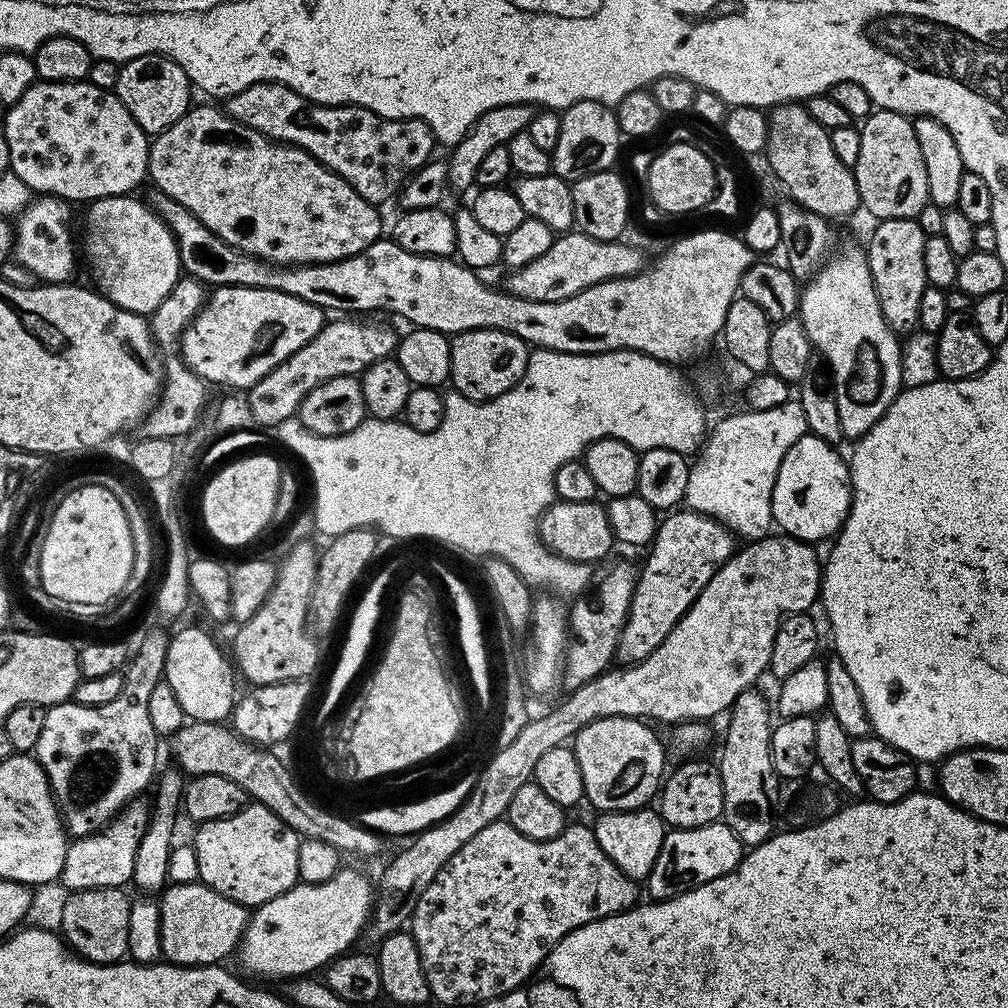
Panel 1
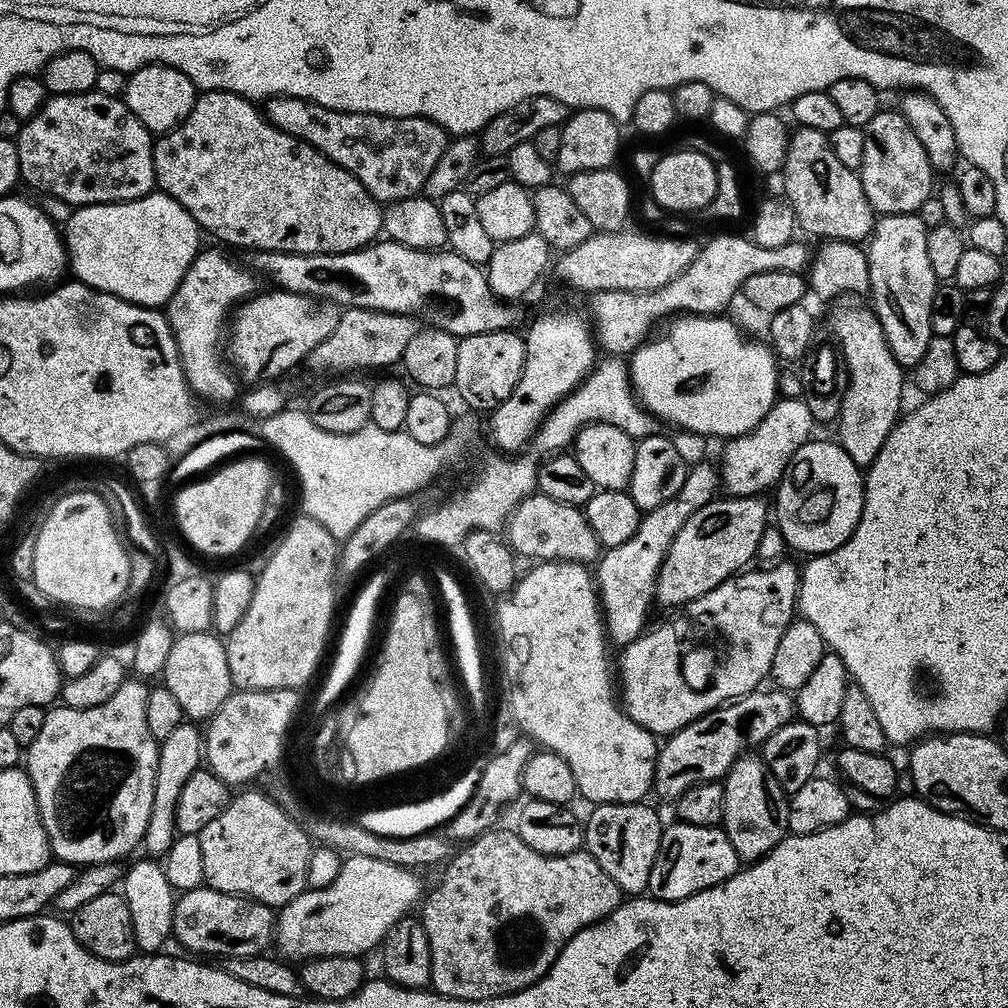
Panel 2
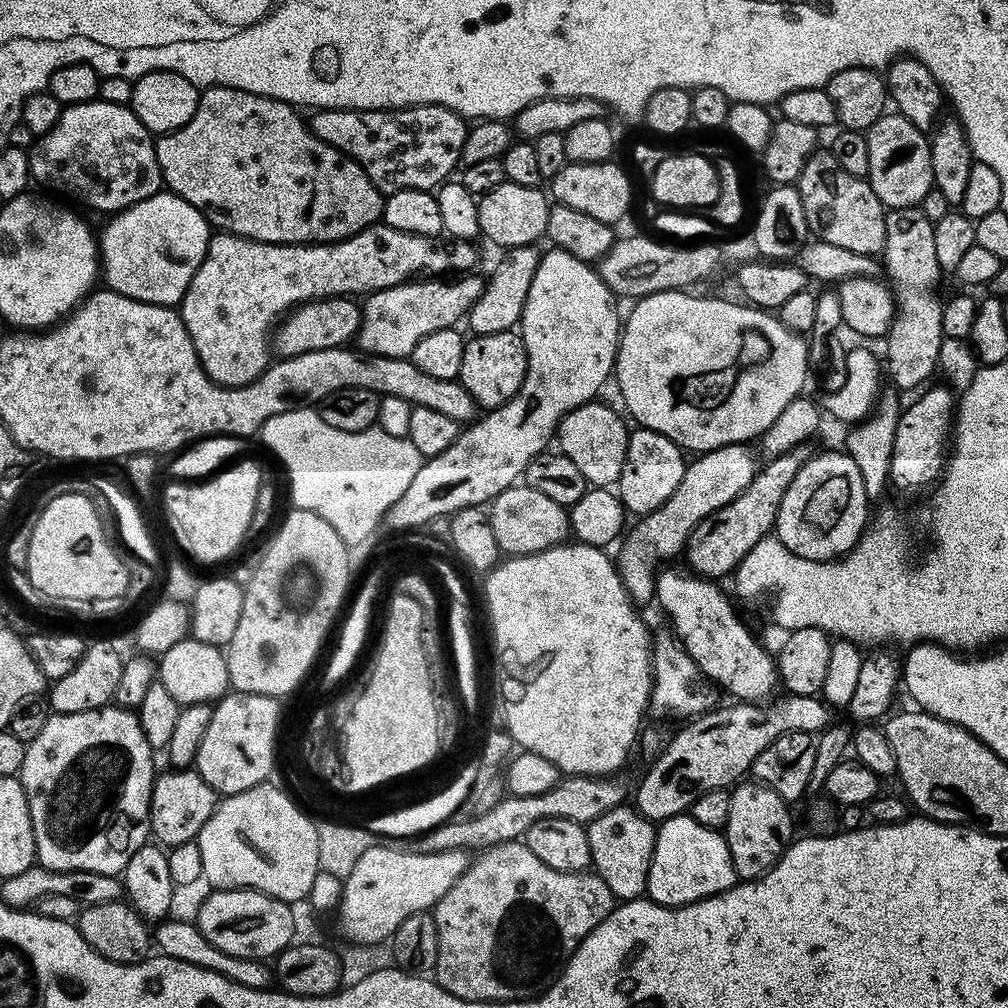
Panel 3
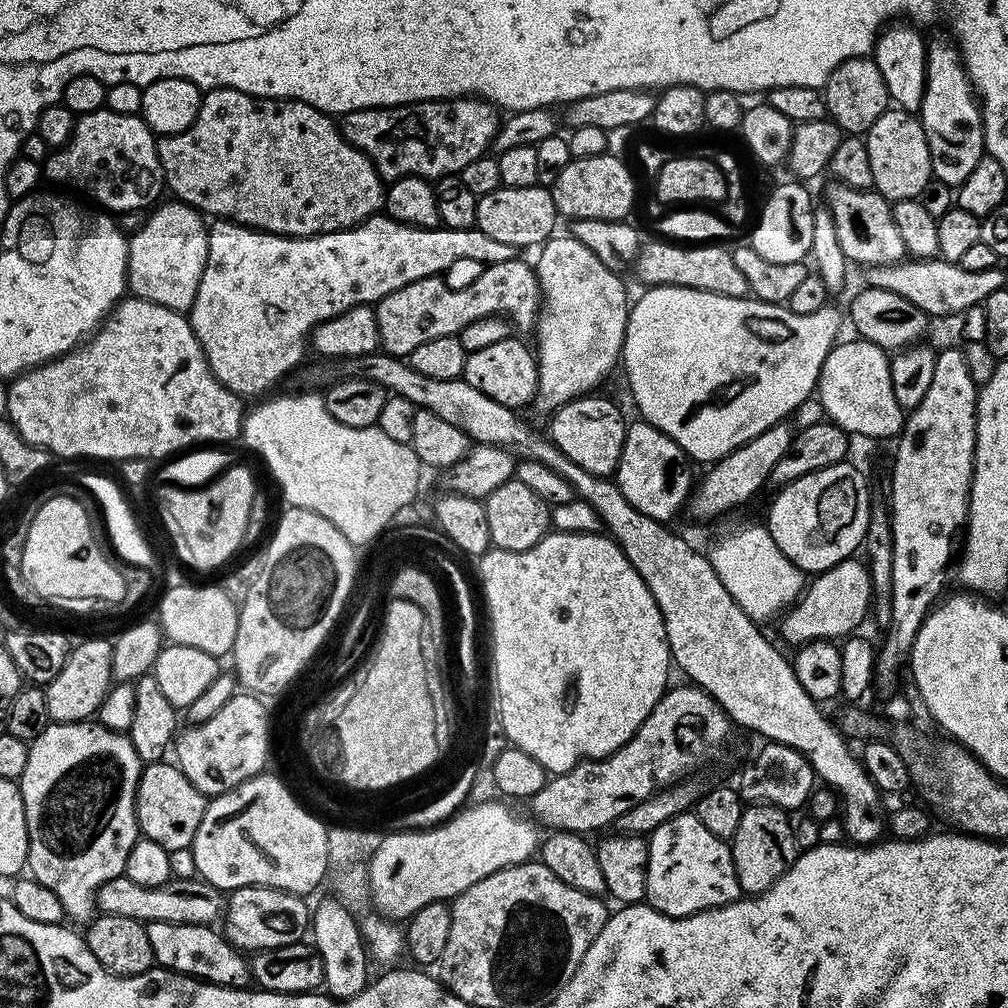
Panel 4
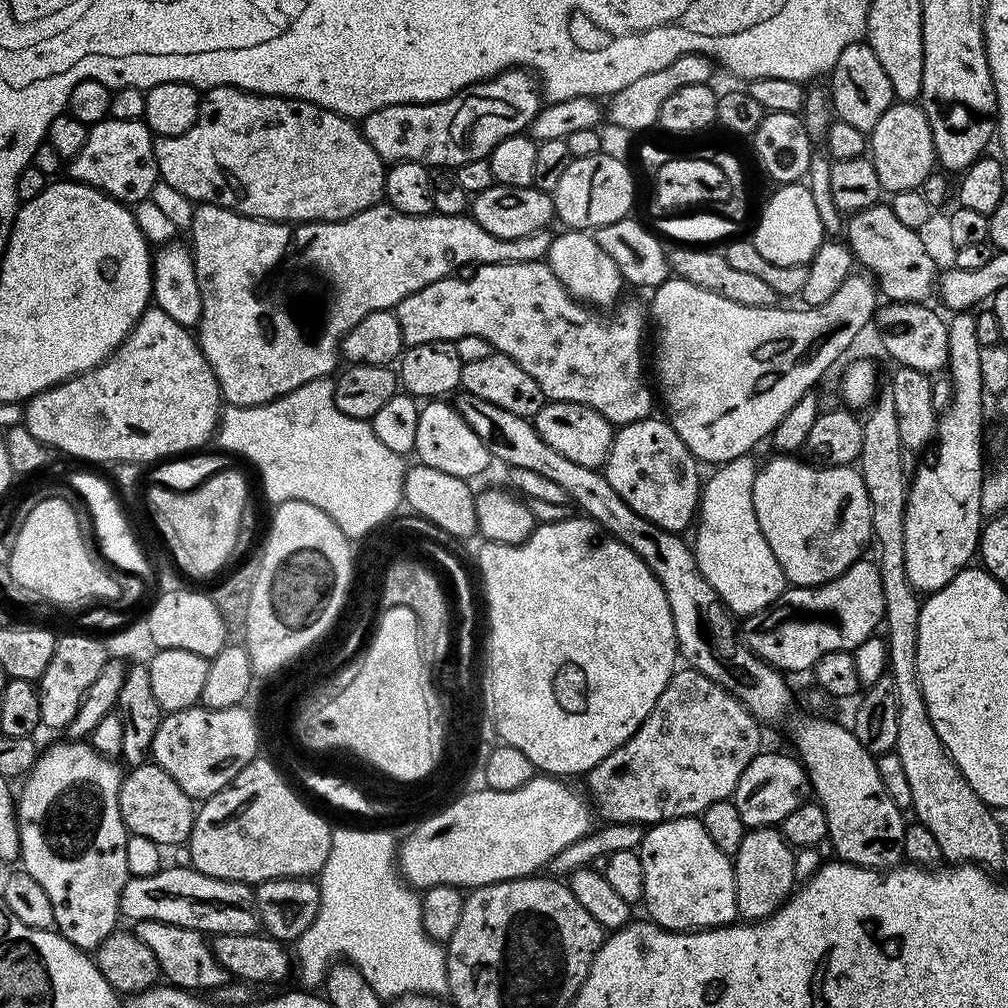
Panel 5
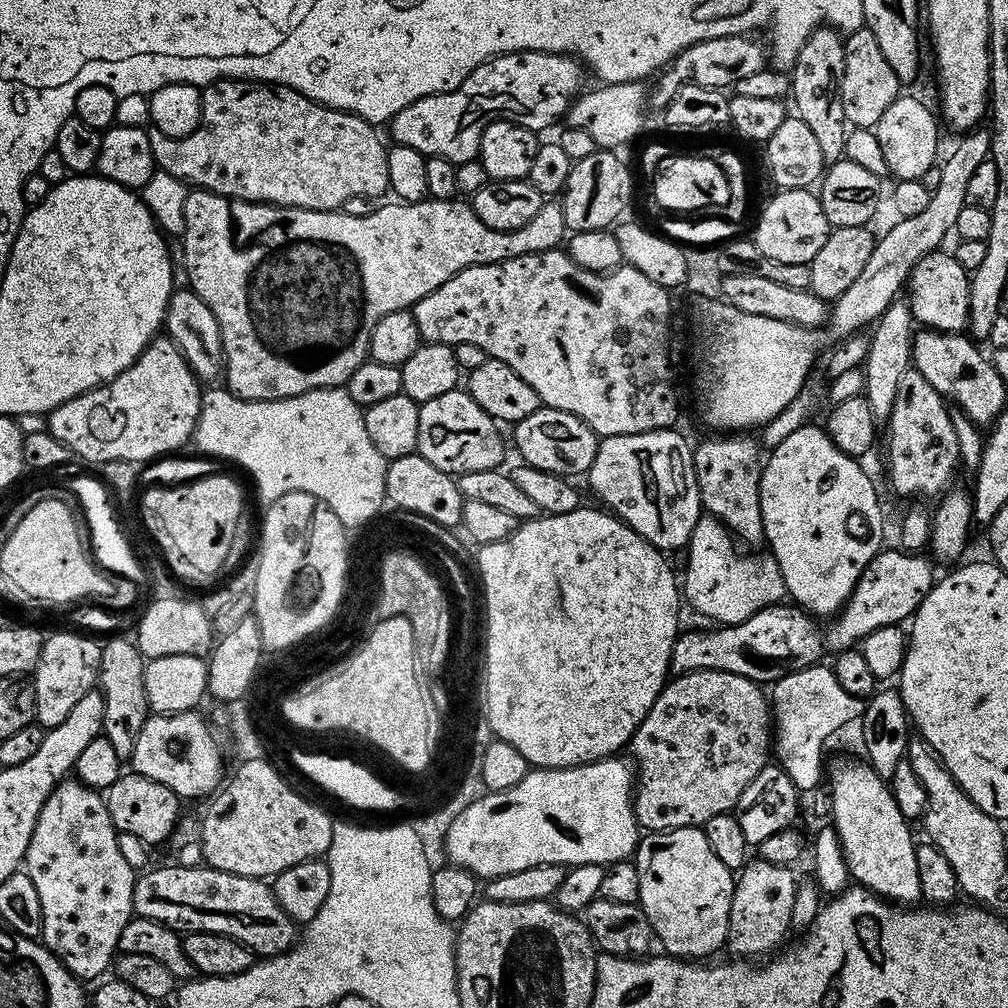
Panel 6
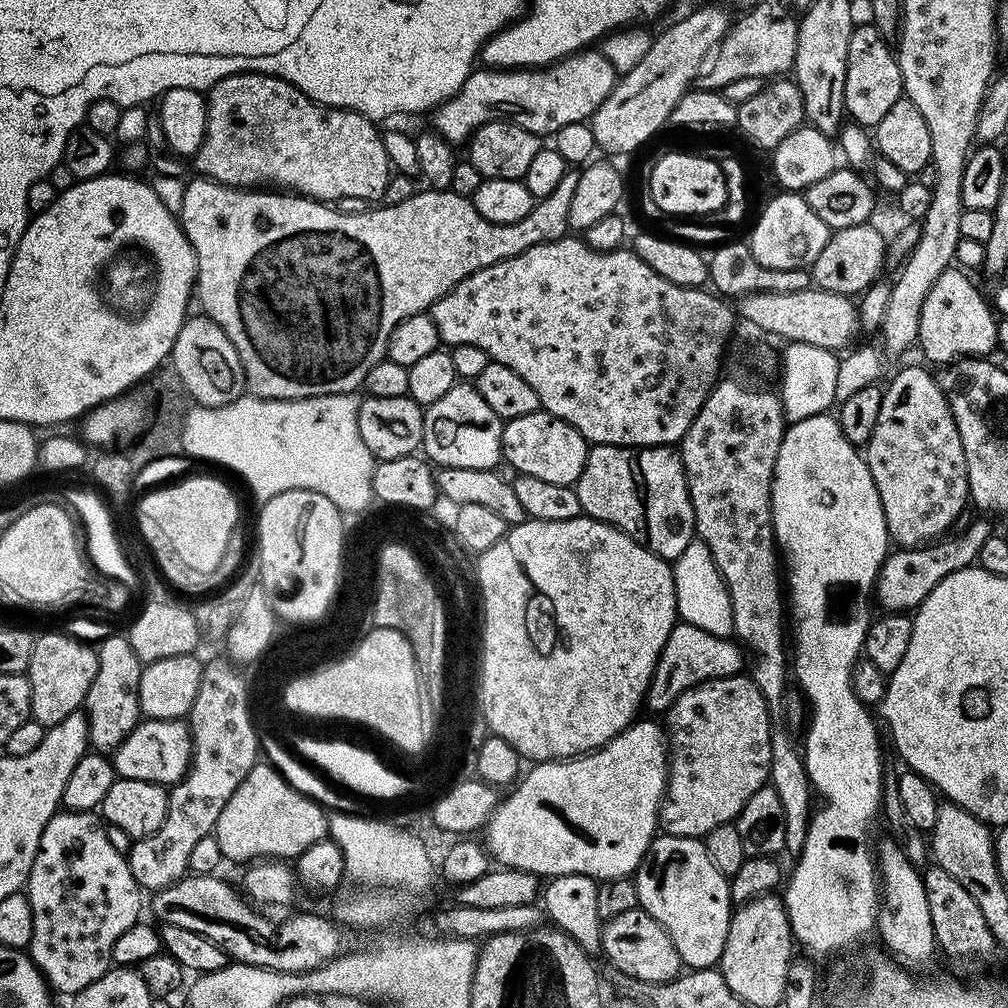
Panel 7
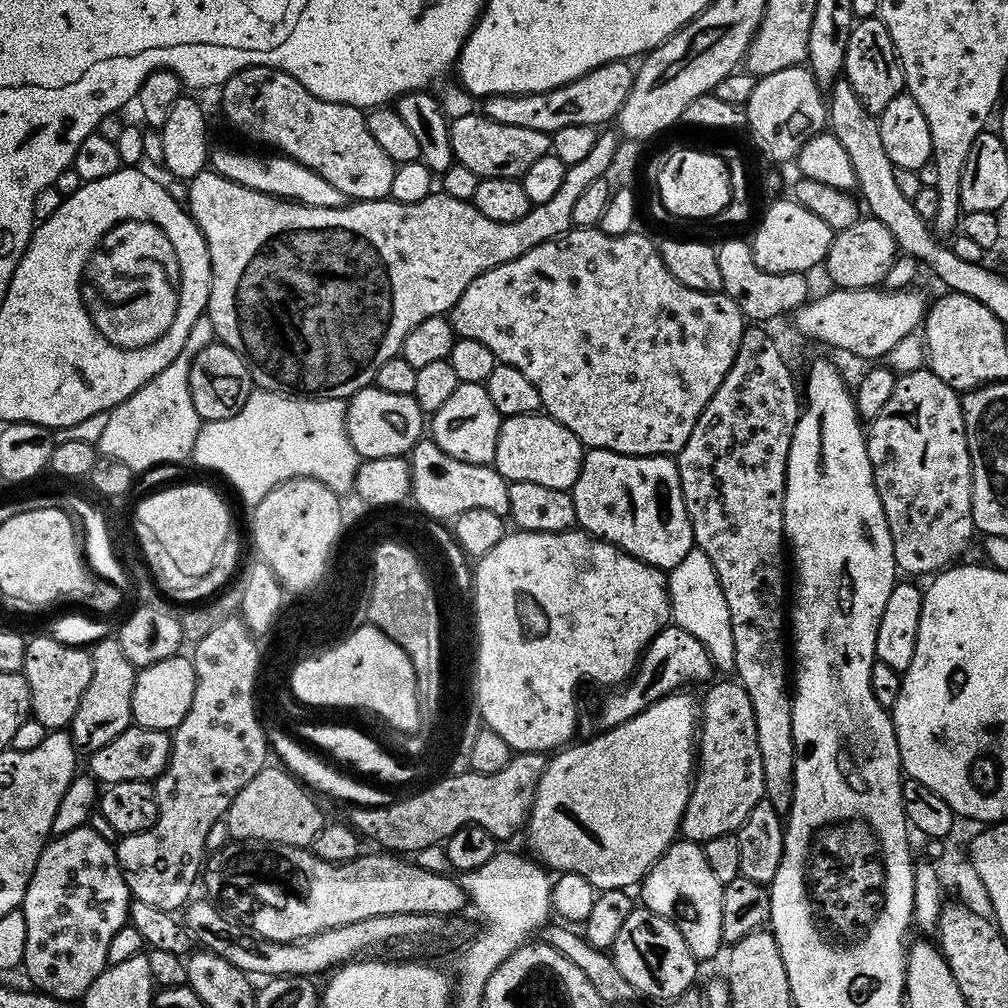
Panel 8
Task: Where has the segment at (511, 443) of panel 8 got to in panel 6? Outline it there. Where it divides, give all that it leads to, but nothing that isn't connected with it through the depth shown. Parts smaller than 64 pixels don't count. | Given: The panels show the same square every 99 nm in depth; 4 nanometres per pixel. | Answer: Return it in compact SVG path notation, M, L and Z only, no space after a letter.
M542 406L534 414L515 421L514 428L516 428L516 448L520 451L519 459L538 470L553 472L565 478L576 478L579 472L580 475L587 473L588 468L594 462L598 443L596 433L590 430L590 426L586 426L586 422L582 422L582 418L574 414L566 414L566 410L554 410Z

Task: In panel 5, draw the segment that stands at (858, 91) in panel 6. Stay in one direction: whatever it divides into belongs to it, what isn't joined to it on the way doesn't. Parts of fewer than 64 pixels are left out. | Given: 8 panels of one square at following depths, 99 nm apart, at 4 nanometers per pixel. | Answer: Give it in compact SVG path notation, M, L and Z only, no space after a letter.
M867 42L846 46L846 50L838 54L838 62L832 67L830 79L830 103L835 119L847 122L865 134L872 133L874 126L878 126L878 118L882 118L882 114L886 114L896 100L890 78L886 78L886 70L882 70L874 50Z

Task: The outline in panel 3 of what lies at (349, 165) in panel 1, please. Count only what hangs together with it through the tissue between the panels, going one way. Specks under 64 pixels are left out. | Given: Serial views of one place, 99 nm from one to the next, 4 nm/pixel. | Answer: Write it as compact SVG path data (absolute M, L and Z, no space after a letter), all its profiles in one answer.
M416 104L412 108L387 112L321 108L311 113L310 127L322 142L358 162L358 166L366 170L370 182L387 197L398 190L432 192L445 183L461 167L460 155L462 146L466 146L470 124L446 106Z

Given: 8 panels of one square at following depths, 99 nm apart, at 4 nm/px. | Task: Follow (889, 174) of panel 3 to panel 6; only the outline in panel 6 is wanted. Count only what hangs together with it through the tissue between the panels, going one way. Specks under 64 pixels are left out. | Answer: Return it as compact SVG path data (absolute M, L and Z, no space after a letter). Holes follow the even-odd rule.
M902 94L882 114L874 129L878 146L882 146L882 155L886 158L889 173L896 180L920 180L926 170L937 163L936 147L940 144L940 132L936 129L938 116L916 96ZM933 112L933 113L932 113Z

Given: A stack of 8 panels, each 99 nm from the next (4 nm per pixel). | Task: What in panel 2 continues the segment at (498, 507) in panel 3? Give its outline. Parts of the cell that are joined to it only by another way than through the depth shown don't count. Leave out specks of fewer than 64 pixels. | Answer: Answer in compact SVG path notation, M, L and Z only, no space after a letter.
M533 494L516 503L506 525L506 543L517 557L532 560L528 562L547 562L565 560L585 566L591 565L601 555L602 549L590 522L586 522L583 507L575 508L566 502L554 502Z

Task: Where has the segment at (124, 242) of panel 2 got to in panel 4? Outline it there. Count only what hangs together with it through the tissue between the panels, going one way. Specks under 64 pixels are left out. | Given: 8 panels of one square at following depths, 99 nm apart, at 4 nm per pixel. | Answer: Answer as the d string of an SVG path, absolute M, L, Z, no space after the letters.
M177 200L169 201L157 205L148 214L150 216L146 224L138 232L131 233L128 241L128 288L133 297L173 308L175 312L187 313L194 302L194 294L198 294L198 282L206 266L208 228L196 209Z

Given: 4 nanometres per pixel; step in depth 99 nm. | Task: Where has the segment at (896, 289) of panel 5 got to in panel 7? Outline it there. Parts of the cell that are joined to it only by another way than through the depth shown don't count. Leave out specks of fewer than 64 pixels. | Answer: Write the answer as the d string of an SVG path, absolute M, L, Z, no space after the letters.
M950 267L938 274L938 282L934 282L934 286L930 286L930 294L926 294L916 339L929 365L947 366L965 358L984 358L989 355L988 351L996 348L997 317L993 305L968 276L971 275L965 269Z

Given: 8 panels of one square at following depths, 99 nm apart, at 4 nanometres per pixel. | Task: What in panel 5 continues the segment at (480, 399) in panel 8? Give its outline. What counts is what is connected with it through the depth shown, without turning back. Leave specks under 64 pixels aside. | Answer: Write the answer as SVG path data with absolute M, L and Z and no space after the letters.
M437 398L427 401L418 414L418 435L414 437L415 459L421 464L430 466L434 470L442 470L442 474L454 474L454 478L471 481L472 476L480 476L488 468L490 457L488 448L466 426L462 414L458 414L455 407L447 399Z

